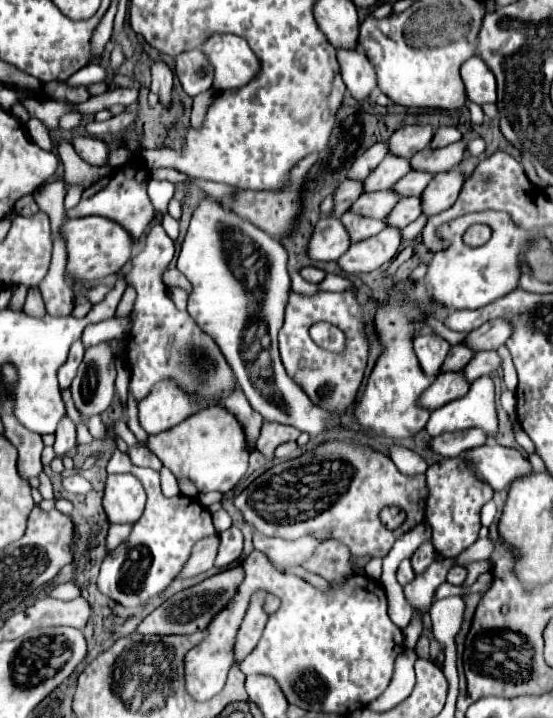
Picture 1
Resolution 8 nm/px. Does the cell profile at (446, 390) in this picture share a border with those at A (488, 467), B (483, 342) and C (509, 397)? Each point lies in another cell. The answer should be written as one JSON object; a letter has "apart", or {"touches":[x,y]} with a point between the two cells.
{"A":"apart","B":"apart","C":"apart"}

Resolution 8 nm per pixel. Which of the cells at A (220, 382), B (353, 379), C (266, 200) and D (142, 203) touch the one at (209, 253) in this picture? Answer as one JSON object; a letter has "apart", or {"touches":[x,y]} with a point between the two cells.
{"A":{"touches":[215,343]},"B":{"touches":[287,372]},"C":{"touches":[253,224]},"D":"apart"}

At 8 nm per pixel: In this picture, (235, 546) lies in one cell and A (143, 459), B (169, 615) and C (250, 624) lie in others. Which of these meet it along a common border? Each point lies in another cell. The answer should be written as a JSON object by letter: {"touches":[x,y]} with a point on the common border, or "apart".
{"A":"apart","B":{"touches":[223,568]},"C":"apart"}

